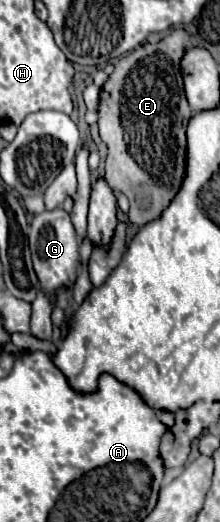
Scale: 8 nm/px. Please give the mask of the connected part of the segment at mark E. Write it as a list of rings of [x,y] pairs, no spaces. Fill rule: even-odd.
[[[183,28],[171,30],[157,44],[143,44],[115,64],[115,72],[101,90],[99,132],[109,146],[105,180],[113,192],[129,198],[131,208],[127,216],[135,226],[145,226],[161,218],[185,180],[185,130],[193,116],[181,78],[181,58],[187,44],[189,34]]]

